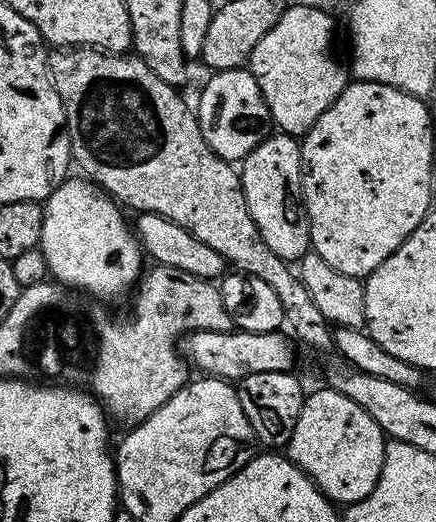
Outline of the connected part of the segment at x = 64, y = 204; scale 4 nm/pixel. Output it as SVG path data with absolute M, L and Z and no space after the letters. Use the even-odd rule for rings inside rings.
M74 178L66 179L65 183L57 187L57 189L50 194L49 199L44 201L43 207L45 209L45 217L43 218L43 230L41 231L40 250L47 258L47 266L49 267L49 276L52 277L56 283L70 289L77 290L82 288L85 292L90 292L90 297L105 298L101 296L117 296L120 292L125 292L134 287L138 283L139 277L142 275L143 267L141 268L141 256L143 260L143 249L141 241L137 239L137 233L127 221L121 217L122 209L119 207L116 200L112 196L106 194L102 189L98 188L96 184L90 182L88 179L80 178L81 180L73 180Z

